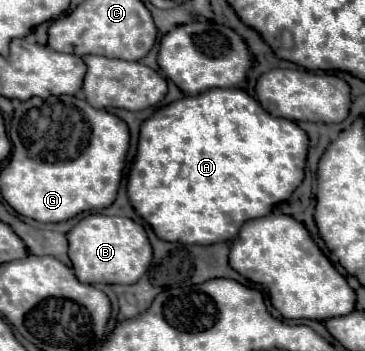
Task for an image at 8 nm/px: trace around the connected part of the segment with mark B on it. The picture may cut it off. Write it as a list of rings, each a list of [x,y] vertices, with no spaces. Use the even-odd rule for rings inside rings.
[[[100,213],[86,215],[68,231],[68,257],[82,283],[136,283],[152,261],[152,247],[142,225],[128,217],[108,217]]]

